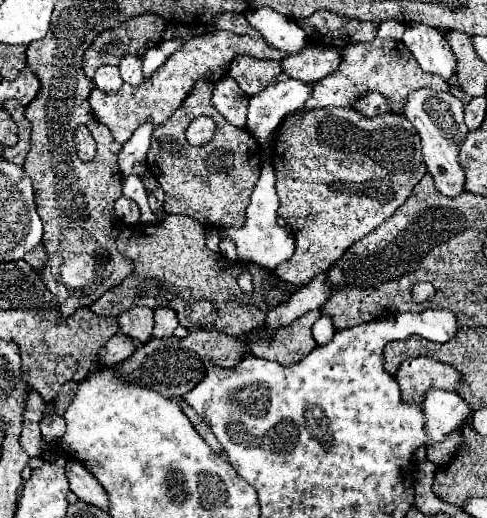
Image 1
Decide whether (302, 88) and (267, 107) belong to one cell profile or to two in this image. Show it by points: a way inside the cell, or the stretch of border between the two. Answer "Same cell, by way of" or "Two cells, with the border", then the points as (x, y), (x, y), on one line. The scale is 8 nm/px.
Same cell, by way of (275, 105)

